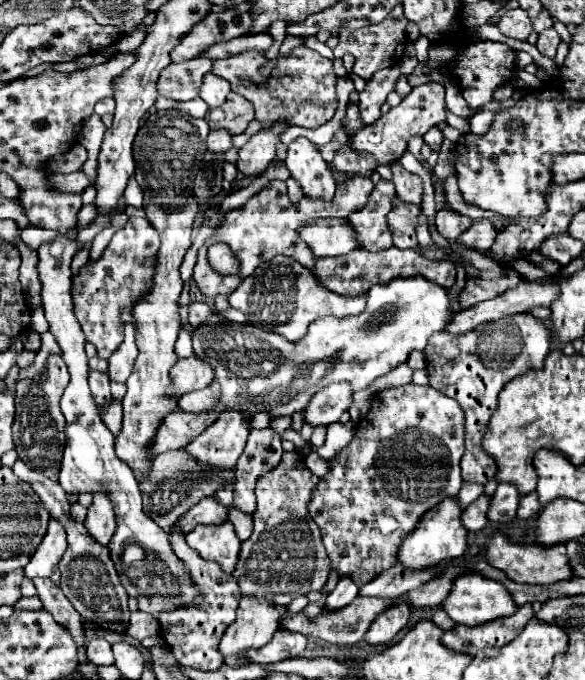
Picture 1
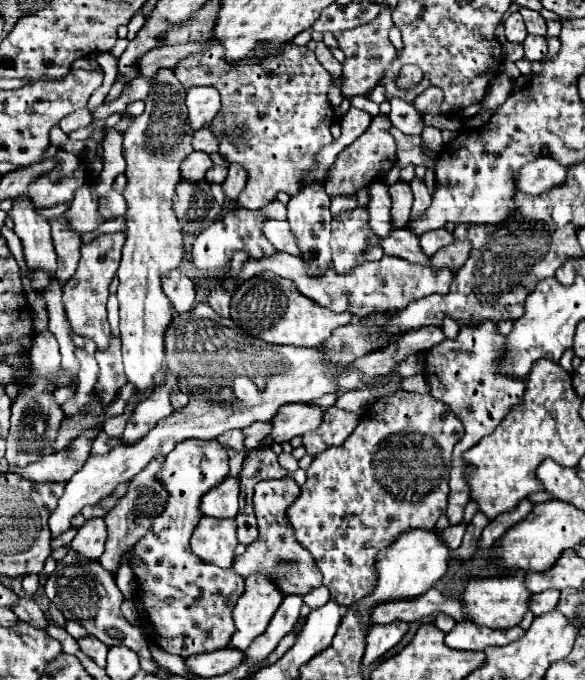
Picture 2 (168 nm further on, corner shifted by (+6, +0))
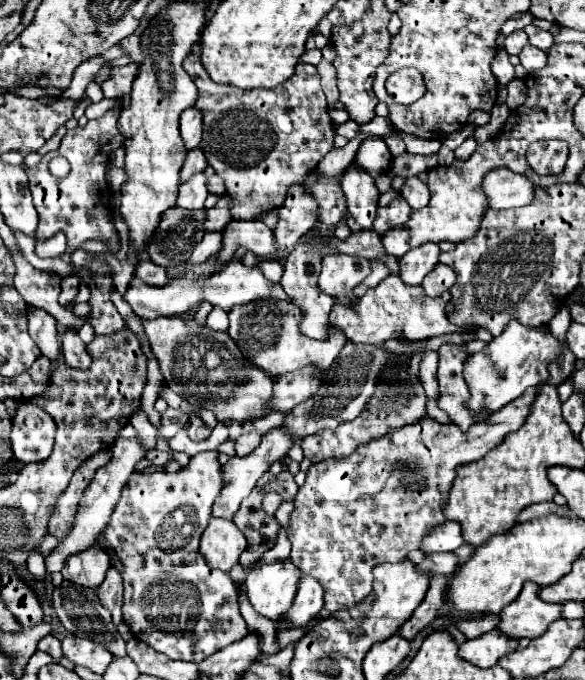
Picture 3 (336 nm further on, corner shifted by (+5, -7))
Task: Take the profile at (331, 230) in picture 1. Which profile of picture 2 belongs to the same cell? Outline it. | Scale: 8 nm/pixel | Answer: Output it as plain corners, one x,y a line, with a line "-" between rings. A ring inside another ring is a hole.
267,220
263,226
263,234
277,250
289,252
293,256
301,254
301,250
297,248
297,240
293,240
293,232
289,232
287,220

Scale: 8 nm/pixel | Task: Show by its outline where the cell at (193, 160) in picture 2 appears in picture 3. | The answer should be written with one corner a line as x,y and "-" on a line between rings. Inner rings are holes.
198,173
188,183
180,185
180,195
178,195
176,207
188,209
188,211
204,209
206,195
208,195
208,191
206,191
206,175

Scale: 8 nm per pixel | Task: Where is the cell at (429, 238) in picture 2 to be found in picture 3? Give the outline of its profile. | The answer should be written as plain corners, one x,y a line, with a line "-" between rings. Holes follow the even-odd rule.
426,243
422,247
416,247
414,251
408,251
400,259
398,277
404,279
406,285
422,285
426,273
430,273
438,265
438,255
440,249
436,243

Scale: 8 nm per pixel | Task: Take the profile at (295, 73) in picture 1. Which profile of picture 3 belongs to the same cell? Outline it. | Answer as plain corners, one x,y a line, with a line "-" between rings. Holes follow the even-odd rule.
190,55
184,63
186,71
192,75
196,87
198,87
198,99
194,107
202,111
202,143
200,149
208,157
208,163
214,167
214,171
224,179
226,195
232,199
230,215
232,219
250,221
262,215
264,211
272,211
282,207
286,199
286,191
304,181
304,175
318,165
318,161
332,151
334,141
334,125
328,117
328,105
326,97
320,87
320,77
314,65
298,65
296,73
282,83
276,89
238,89
228,85
214,83
206,69
200,63
200,55

